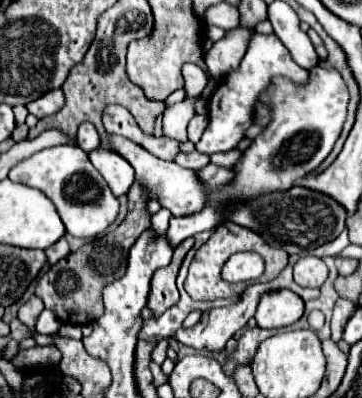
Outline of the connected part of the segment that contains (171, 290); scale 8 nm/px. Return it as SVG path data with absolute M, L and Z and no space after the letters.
M185 239L183 243L179 243L175 247L175 253L173 253L173 259L171 259L169 267L157 269L153 273L151 295L149 295L147 307L153 311L155 317L165 313L171 305L175 305L179 301L179 291L175 287L175 279L177 279L177 271L181 267L181 261L191 247L193 247L193 239Z

